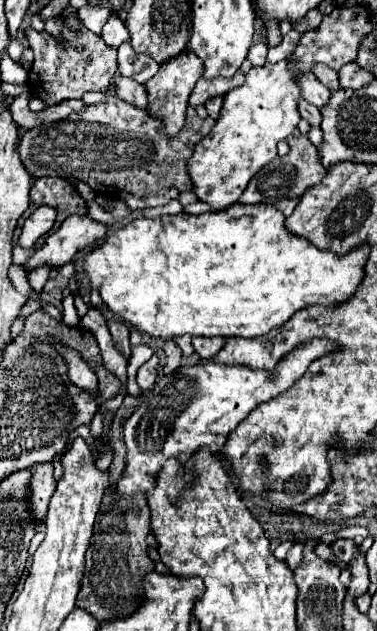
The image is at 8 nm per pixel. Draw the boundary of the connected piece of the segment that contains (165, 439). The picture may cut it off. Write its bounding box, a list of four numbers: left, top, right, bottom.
[117,338,339,494]

